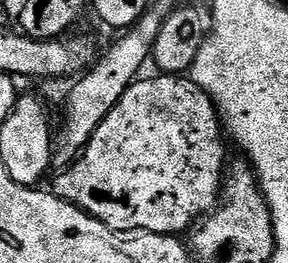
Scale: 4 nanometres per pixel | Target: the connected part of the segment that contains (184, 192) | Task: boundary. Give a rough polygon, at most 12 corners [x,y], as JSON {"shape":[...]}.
{"shape":[[191,77],[126,89],[54,191],[115,231],[176,235],[226,170]]}

